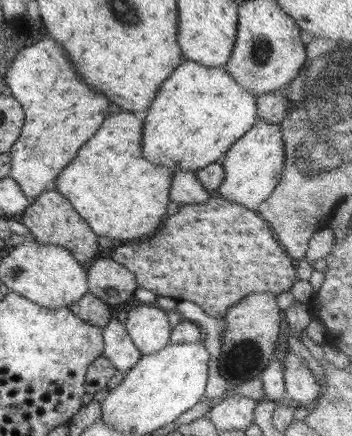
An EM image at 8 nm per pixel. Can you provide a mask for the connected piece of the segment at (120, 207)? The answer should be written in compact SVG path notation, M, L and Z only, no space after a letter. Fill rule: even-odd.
M133 113L109 115L105 123L99 127L99 131L79 149L77 159L73 159L73 163L59 173L52 185L73 204L75 211L87 221L98 236L110 237L115 244L139 241L143 235L152 235L164 221L163 217L168 215L169 189L174 173L167 167L155 165L151 160L143 158L141 137L143 119L139 119Z

